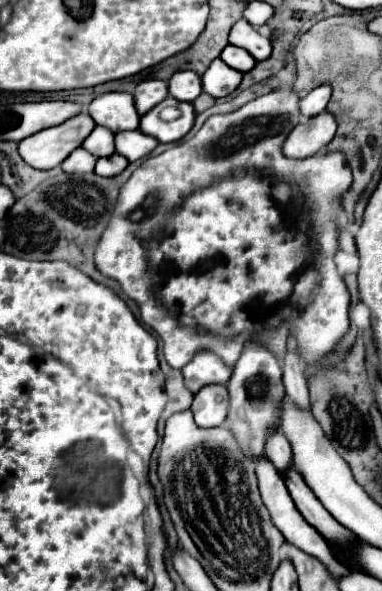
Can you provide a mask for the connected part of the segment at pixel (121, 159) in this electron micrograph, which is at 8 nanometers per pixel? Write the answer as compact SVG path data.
M111 154L107 158L99 158L95 172L99 176L117 176L119 172L123 172L123 168L127 168L127 158L121 154Z

